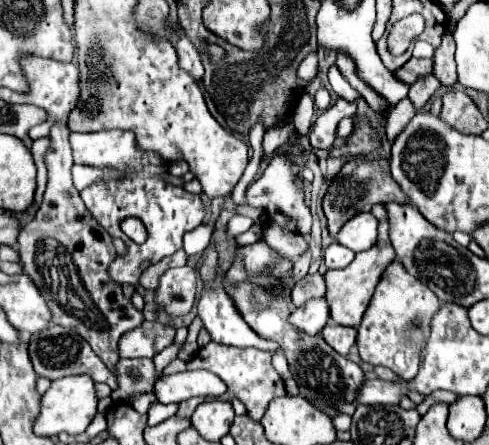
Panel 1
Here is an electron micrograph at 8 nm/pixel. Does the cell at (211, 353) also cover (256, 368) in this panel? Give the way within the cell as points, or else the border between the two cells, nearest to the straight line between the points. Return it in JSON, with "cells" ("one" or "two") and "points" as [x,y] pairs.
{"cells":"one","points":[[232,368]]}

